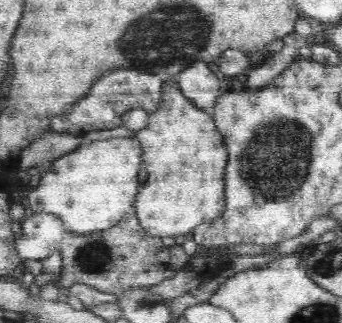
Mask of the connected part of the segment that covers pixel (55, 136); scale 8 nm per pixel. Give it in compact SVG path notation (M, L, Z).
M46 132L42 134L42 137L33 141L30 147L23 149L20 159L16 159L16 161L20 161L20 165L22 165L20 169L28 169L32 165L36 165L36 167L42 165L45 168L56 158L74 151L82 143L85 143L83 136Z

